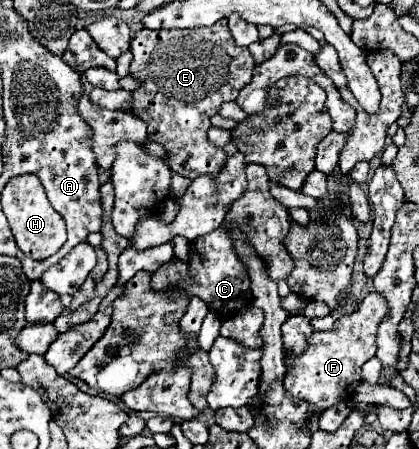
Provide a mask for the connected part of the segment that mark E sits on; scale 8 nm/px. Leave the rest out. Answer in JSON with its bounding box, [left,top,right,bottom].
[130,18,252,180]

